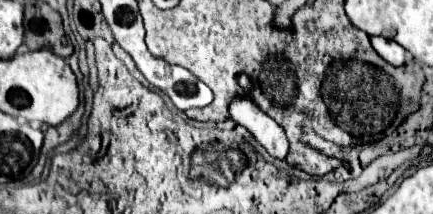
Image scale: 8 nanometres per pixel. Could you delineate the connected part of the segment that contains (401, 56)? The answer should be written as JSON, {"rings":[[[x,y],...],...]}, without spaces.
{"rings":[[[373,36],[371,38],[371,44],[375,48],[375,52],[387,60],[389,64],[393,66],[403,66],[405,64],[405,58],[407,58],[407,52],[395,42],[395,40],[387,40],[383,36]]]}

